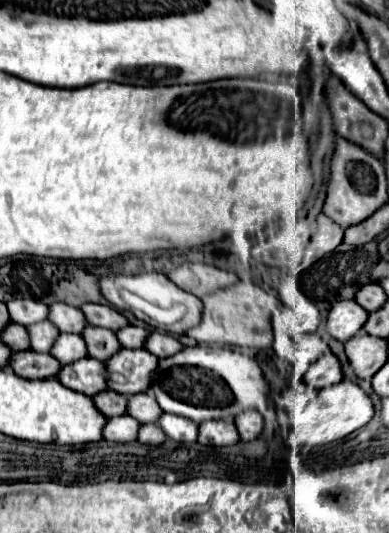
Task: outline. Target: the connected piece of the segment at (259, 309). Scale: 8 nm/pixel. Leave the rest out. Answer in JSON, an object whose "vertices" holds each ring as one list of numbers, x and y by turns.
{"vertices":[[239,281,237,285,231,285,201,299,205,305,205,313,201,325,187,331,189,337,197,339,199,343,219,343,219,345,255,347,255,349,271,347,271,317,275,309,283,305,275,295,265,293,251,281,249,283]]}

